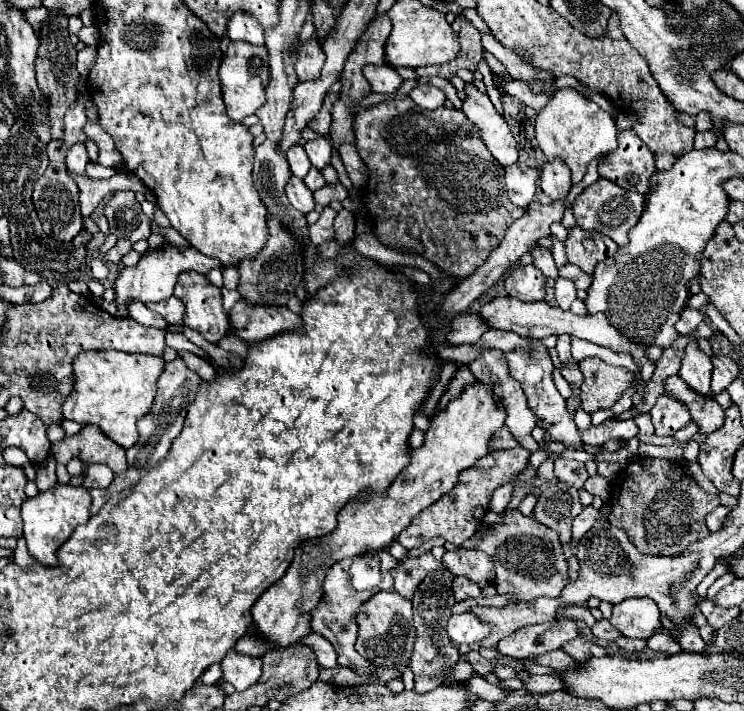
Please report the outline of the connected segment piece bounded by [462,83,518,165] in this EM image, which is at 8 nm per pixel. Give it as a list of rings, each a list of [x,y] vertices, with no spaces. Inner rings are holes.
[[[464,83],[464,91],[466,99],[462,105],[462,113],[478,127],[484,145],[488,145],[490,153],[498,159],[498,163],[502,165],[516,163],[518,161],[516,139],[512,137],[502,115],[498,115],[498,111],[490,103],[488,95],[480,93],[472,83]]]

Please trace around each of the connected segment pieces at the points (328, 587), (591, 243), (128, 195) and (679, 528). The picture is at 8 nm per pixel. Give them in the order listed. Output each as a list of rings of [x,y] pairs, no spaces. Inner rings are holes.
[[[342,559],[342,561],[338,561],[336,565],[332,565],[328,569],[326,579],[324,579],[324,585],[322,585],[322,593],[324,593],[322,595],[322,601],[320,601],[320,605],[316,605],[310,611],[310,627],[312,627],[314,633],[326,637],[334,645],[334,649],[338,653],[338,665],[340,667],[350,667],[356,673],[360,673],[362,677],[366,677],[372,671],[372,663],[366,661],[366,659],[362,659],[362,657],[358,657],[358,653],[354,649],[356,633],[358,633],[358,627],[356,627],[356,621],[354,619],[356,619],[358,607],[370,595],[374,595],[376,591],[356,591],[352,587],[352,583],[350,583],[350,573],[348,573],[350,565],[352,565],[352,559]]]
[[[580,227],[568,231],[568,239],[564,245],[568,261],[588,275],[594,271],[598,263],[612,259],[612,255],[618,249],[618,245],[614,245],[610,237],[604,237],[602,233],[588,233]]]
[[[114,191],[110,201],[104,205],[104,215],[110,223],[110,231],[118,239],[128,239],[132,243],[150,237],[150,221],[142,213],[140,203],[134,199],[132,191]]]
[[[636,457],[620,471],[612,485],[610,525],[626,531],[634,547],[644,555],[682,553],[690,543],[710,535],[706,515],[720,505],[718,495],[704,493],[698,483],[674,461]]]

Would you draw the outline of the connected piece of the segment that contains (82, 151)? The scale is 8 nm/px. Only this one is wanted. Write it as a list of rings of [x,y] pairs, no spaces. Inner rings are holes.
[[[76,143],[68,149],[68,155],[66,155],[66,165],[70,171],[78,173],[78,175],[84,175],[86,171],[86,163],[88,163],[88,153],[86,153],[86,145],[84,143]]]

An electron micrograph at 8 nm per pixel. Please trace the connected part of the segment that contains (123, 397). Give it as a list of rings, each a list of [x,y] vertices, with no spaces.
[[[120,351],[80,353],[74,359],[74,389],[62,405],[62,417],[80,425],[98,425],[106,437],[130,449],[138,441],[136,421],[150,411],[162,367],[164,359],[158,355],[128,355]]]

